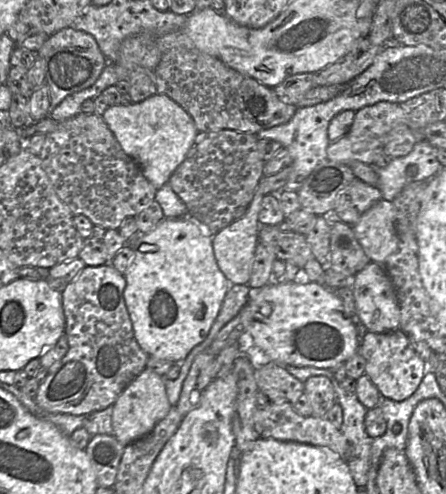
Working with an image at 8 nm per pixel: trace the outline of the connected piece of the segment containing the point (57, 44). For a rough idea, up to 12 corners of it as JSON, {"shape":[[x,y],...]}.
{"shape":[[73,27],[37,51],[49,112],[91,86],[108,63],[94,37]]}

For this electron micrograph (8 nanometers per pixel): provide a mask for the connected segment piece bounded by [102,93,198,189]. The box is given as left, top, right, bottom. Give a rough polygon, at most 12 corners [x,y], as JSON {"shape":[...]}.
{"shape":[[158,93],[102,118],[156,189],[198,134]]}

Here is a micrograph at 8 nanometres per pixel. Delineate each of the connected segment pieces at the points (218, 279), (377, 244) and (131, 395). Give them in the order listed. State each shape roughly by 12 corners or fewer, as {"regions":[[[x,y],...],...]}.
{"regions":[[[163,219],[123,296],[139,346],[174,363],[232,284],[210,229]],[[385,199],[352,229],[382,265],[398,250],[395,209]],[[146,368],[112,406],[124,446],[172,407],[163,377]]]}

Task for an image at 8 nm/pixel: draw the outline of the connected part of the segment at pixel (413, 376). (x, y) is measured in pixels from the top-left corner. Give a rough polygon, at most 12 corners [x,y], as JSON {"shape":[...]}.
{"shape":[[399,329],[366,332],[359,352],[383,397],[410,397],[428,369]]}

